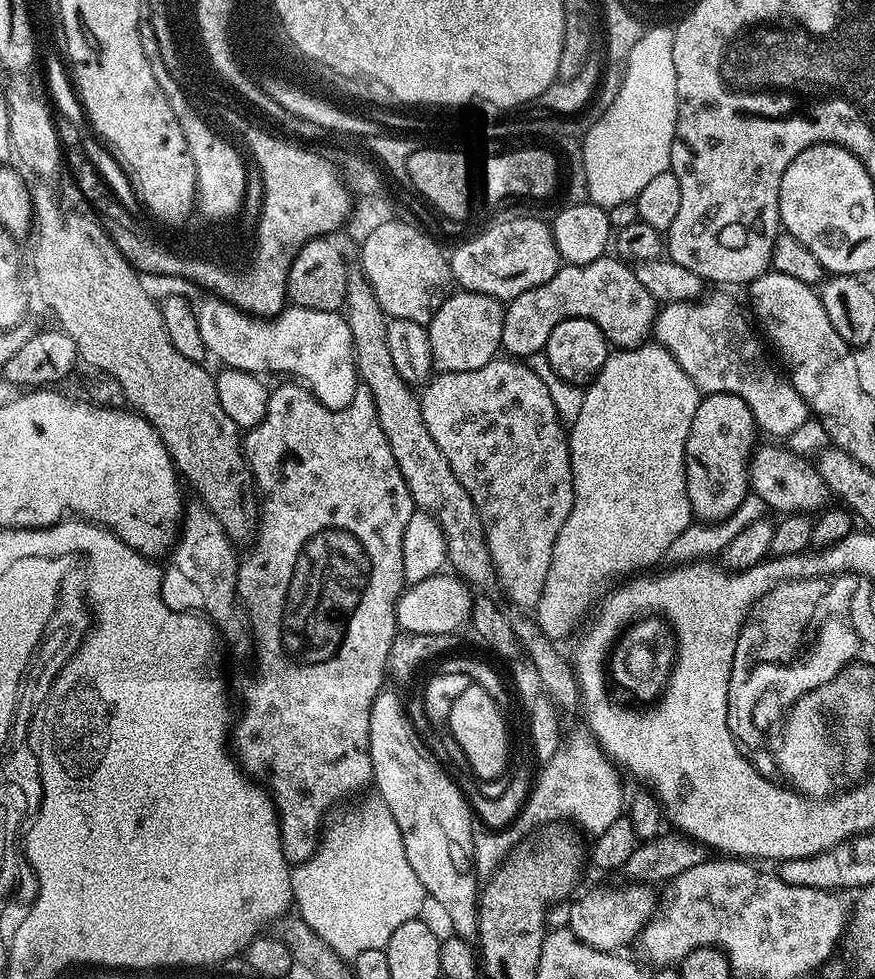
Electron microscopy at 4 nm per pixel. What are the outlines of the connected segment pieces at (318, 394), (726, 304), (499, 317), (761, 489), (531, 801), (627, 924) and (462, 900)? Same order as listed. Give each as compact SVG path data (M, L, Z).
M211 294L205 300L195 302L194 311L198 330L202 334L202 342L209 353L212 352L226 368L237 368L257 374L264 372L289 372L289 377L303 382L313 396L327 408L342 410L350 401L358 387L356 374L356 358L352 350L352 335L347 319L340 312L323 312L295 306L285 307L279 315L271 318L257 318L241 311L235 305L221 300Z
M712 291L716 292L708 292L699 299L665 303L656 314L655 343L675 358L678 366L686 370L701 393L729 392L745 397L757 425L772 435L769 437L787 438L810 419L808 403L801 398L796 388L789 387L784 396L785 405L772 404L772 392L779 390L780 380L770 369L756 365L760 344L752 333L753 321L744 317L739 302L727 296L724 293L727 291Z
M455 291L445 300L426 326L430 338L432 366L437 373L462 373L481 369L495 359L500 348L504 306L490 295Z
M761 443L751 453L748 462L748 483L751 491L762 498L769 509L777 508L780 514L819 513L829 503L827 500L830 500L830 493L820 476L819 467L813 461L811 464L807 455L800 455L783 443L768 443L772 444Z
M581 730L569 742L567 739L554 758L545 761L541 768L538 780L536 782L535 779L528 800L518 815L524 820L524 826L534 824L541 829L548 822L572 818L585 833L589 833L592 824L600 824L600 820L604 820L607 828L624 814L626 796L624 798L619 771L590 732Z
M624 882L621 888L600 888L597 892L588 892L569 910L567 927L583 944L594 946L603 952L616 952L623 944L639 937L648 921L658 911L657 890L651 883Z
M381 690L377 693L372 703L370 710L370 758L372 759L372 779L374 781L374 788L377 788L378 798L390 810L390 814L394 814L394 822L398 822L398 830L402 834L402 846L406 850L406 858L410 862L410 870L414 870L414 874L418 874L418 882L422 882L425 893L433 896L442 902L443 909L450 914L453 923L453 930L455 935L462 937L466 941L471 941L477 935L476 918L478 915L478 884L476 888L476 880L478 881L478 873L476 866L473 863L473 839L474 829L472 830L472 820L474 824L474 813L470 807L466 796L460 793L460 788L447 776L446 773L440 769L441 761L431 756L422 745L416 741L416 732L412 729L412 724L408 721L408 716L404 713L404 704L400 701L400 696L396 692L387 692Z

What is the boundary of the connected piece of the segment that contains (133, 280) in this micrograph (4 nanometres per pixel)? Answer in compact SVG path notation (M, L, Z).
M36 198L32 201L30 236L31 239L36 239L36 245L32 248L32 272L36 275L36 288L40 291L40 296L44 299L45 306L56 315L56 320L60 323L57 325L74 342L77 357L83 363L85 360L86 363L93 364L96 370L101 373L114 377L118 382L118 386L122 386L125 401L155 428L161 442L168 447L168 453L172 455L172 462L176 466L177 473L181 477L188 476L189 482L192 483L193 488L200 495L197 496L199 503L206 505L214 514L214 518L218 518L218 522L224 527L224 533L228 535L229 540L233 542L239 542L239 540L251 541L258 523L258 496L254 491L252 471L248 468L248 461L244 459L241 429L237 428L234 422L230 422L230 417L226 415L226 410L222 410L222 402L218 402L215 375L211 371L208 373L203 368L205 366L203 363L182 358L182 354L178 354L178 350L174 350L174 342L170 342L170 338L164 329L164 319L160 313L160 304L157 301L152 301L152 296L144 289L143 282L132 273L132 264L127 260L127 255L112 244L104 225L99 219L93 218L91 220L84 212L63 212L58 201Z

